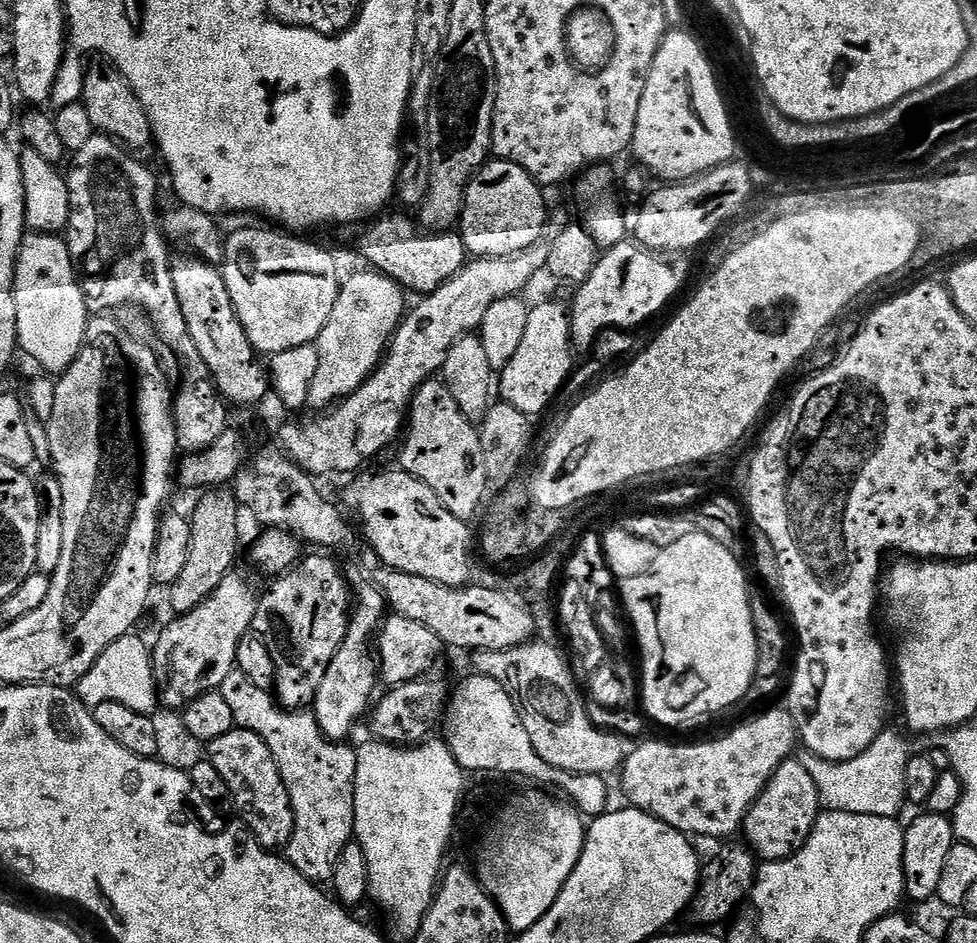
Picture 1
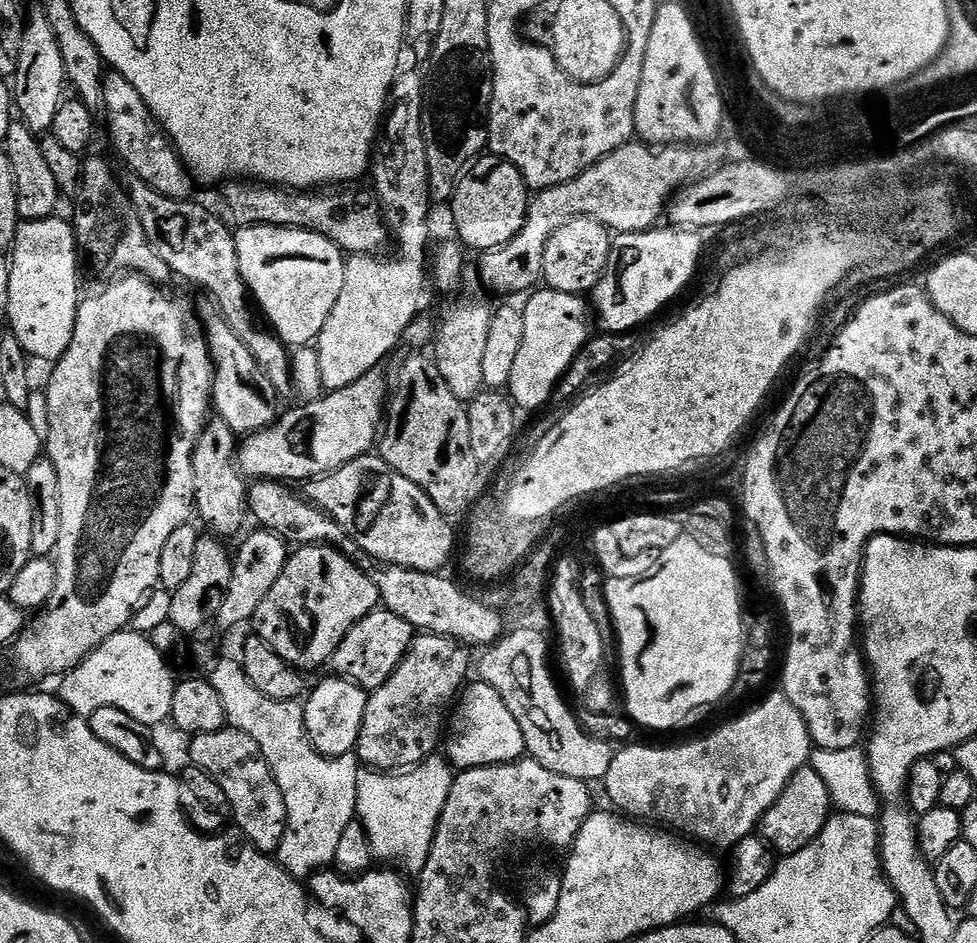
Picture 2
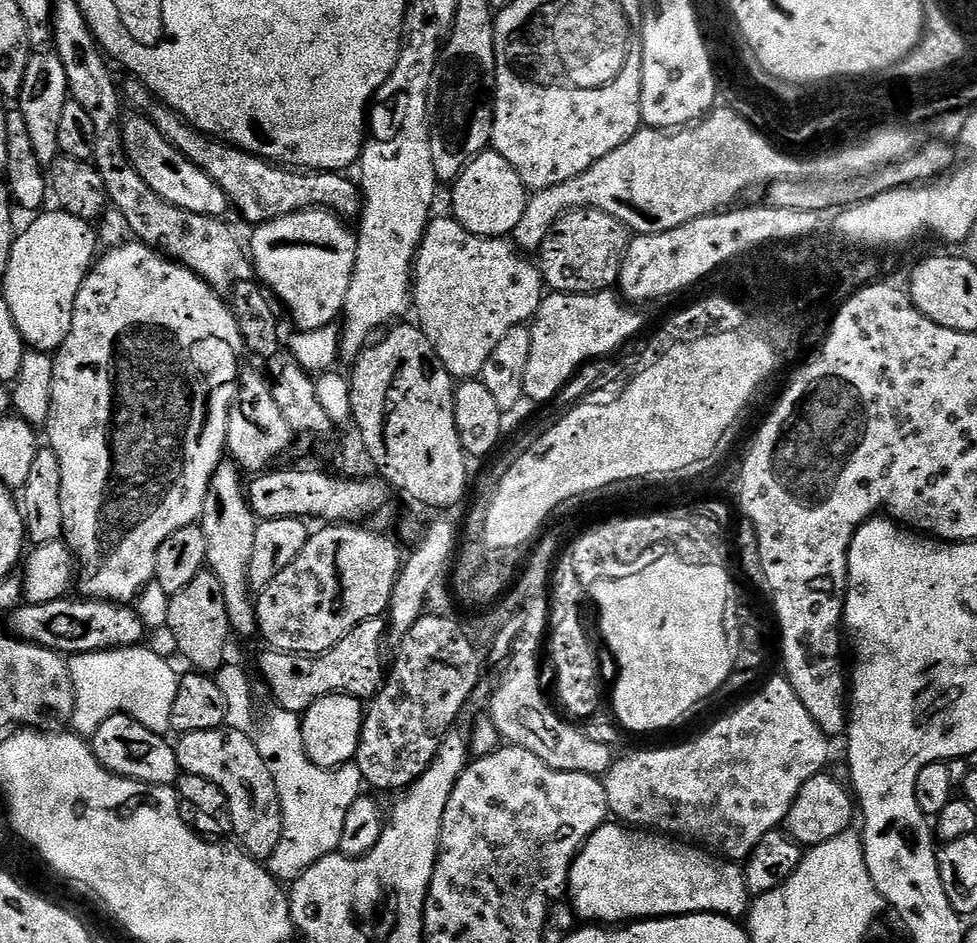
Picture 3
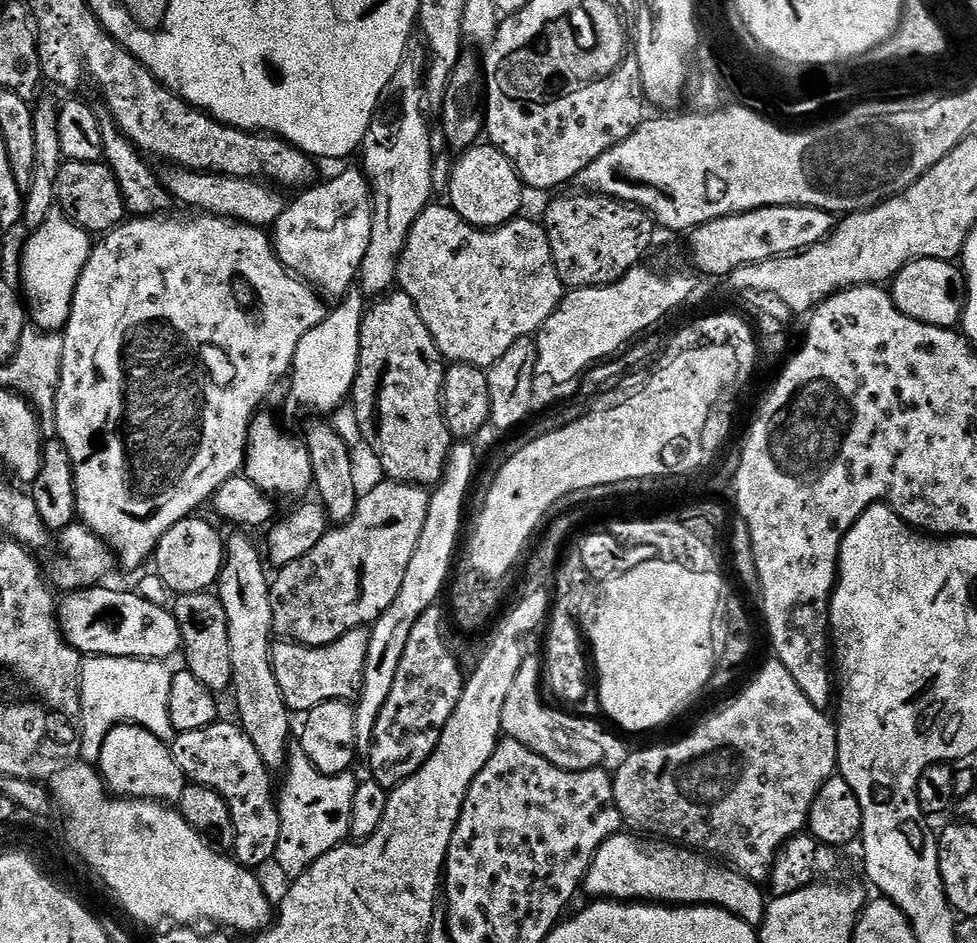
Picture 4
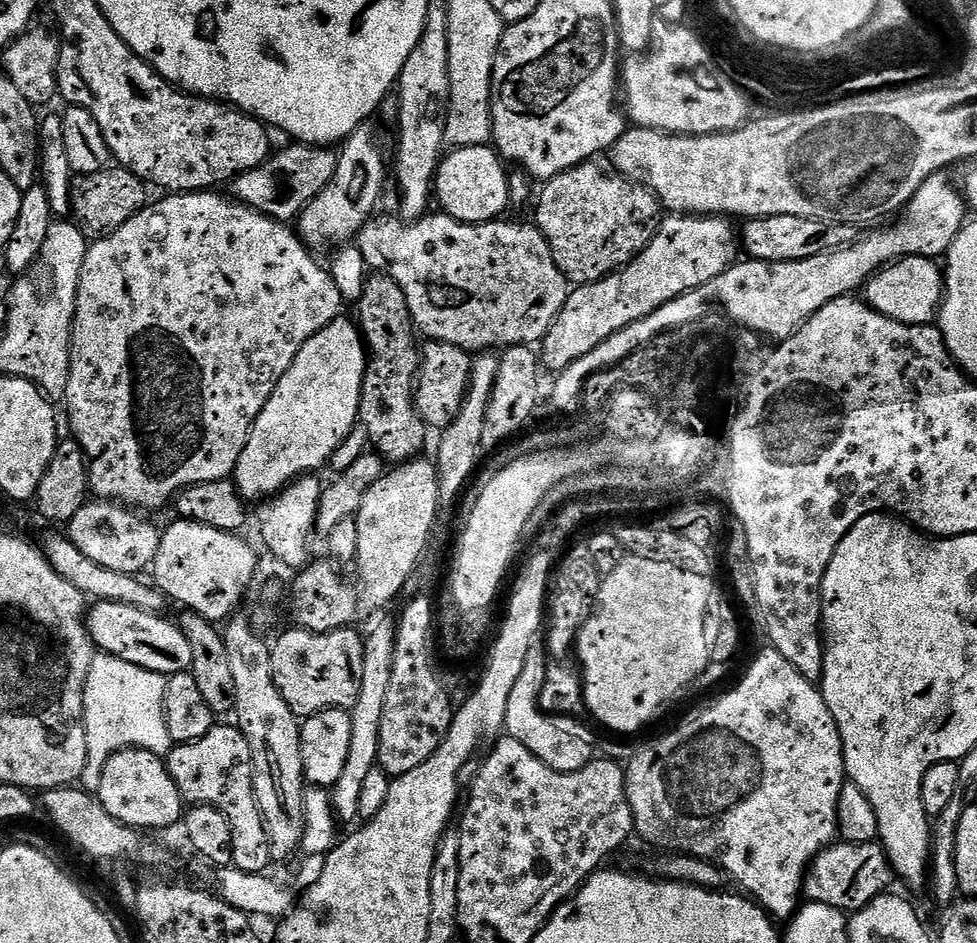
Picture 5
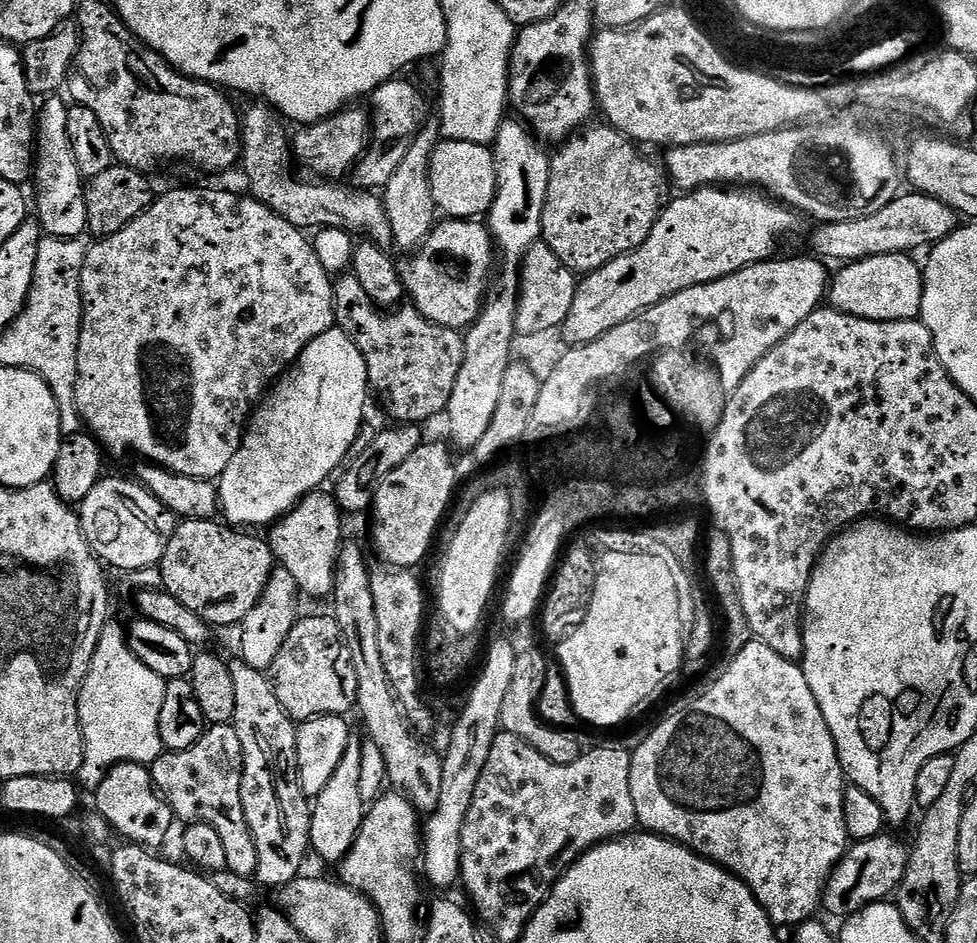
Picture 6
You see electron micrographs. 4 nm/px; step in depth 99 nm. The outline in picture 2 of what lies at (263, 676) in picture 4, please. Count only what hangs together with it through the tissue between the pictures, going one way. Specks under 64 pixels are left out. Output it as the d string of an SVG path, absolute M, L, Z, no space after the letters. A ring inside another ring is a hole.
M219 418L209 419L192 455L194 466L194 512L208 523L207 531L220 538L229 538L244 524L248 512L248 488L238 467L238 437Z

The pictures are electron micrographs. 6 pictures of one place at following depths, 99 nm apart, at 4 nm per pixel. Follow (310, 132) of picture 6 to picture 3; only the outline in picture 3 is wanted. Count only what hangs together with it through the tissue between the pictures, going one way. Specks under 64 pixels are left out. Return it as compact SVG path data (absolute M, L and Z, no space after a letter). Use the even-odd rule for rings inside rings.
M129 115L123 121L122 142L125 143L126 154L134 170L142 174L142 182L146 182L146 186L150 186L150 190L154 190L158 198L178 206L178 210L190 210L190 214L206 214L217 218L227 217L230 205L226 190L222 190L222 186L218 186L218 182L214 182L214 178L206 174L206 170L194 166L194 162L190 162L186 154L178 151L164 137L162 130L154 126L154 122L148 115L132 115L136 116Z

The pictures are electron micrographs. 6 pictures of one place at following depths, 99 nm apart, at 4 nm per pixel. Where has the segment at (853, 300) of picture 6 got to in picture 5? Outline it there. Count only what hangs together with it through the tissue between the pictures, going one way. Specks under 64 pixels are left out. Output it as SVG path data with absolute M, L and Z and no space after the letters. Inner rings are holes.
M905 256L880 269L866 285L866 302L875 312L903 324L932 324L937 319L944 298L944 273L935 259Z

